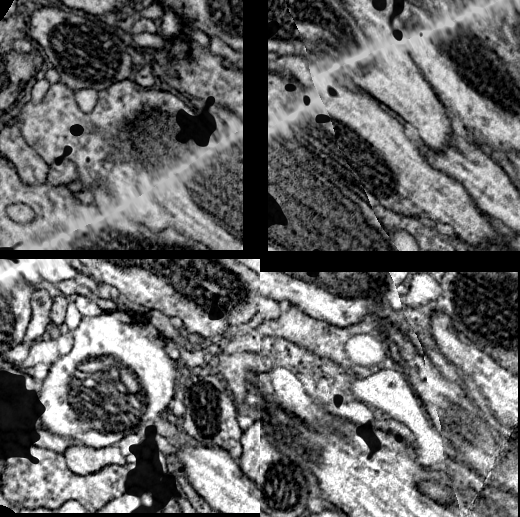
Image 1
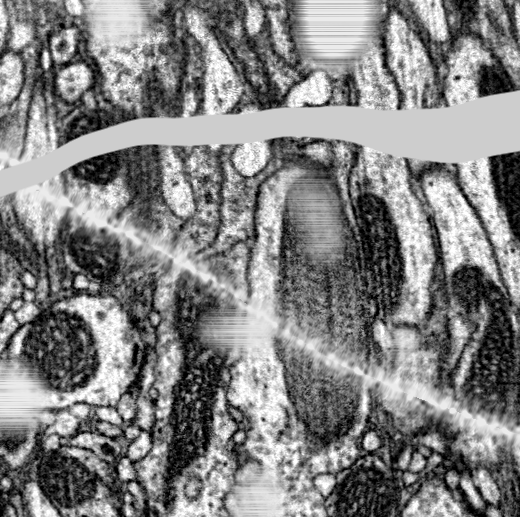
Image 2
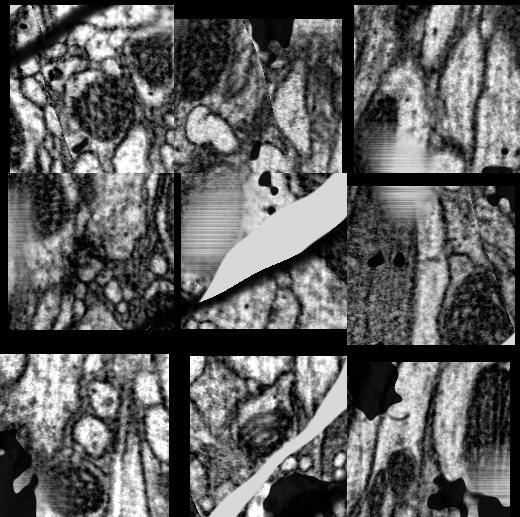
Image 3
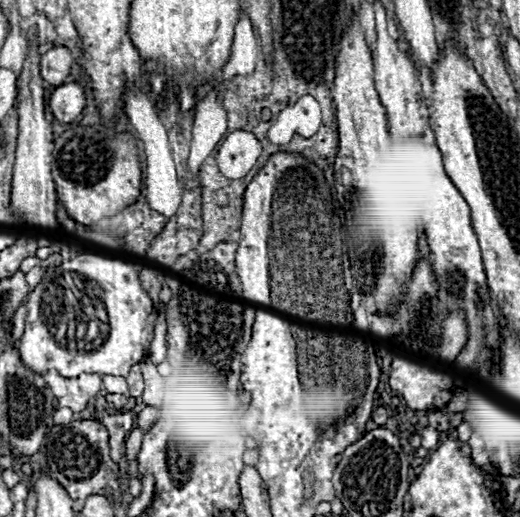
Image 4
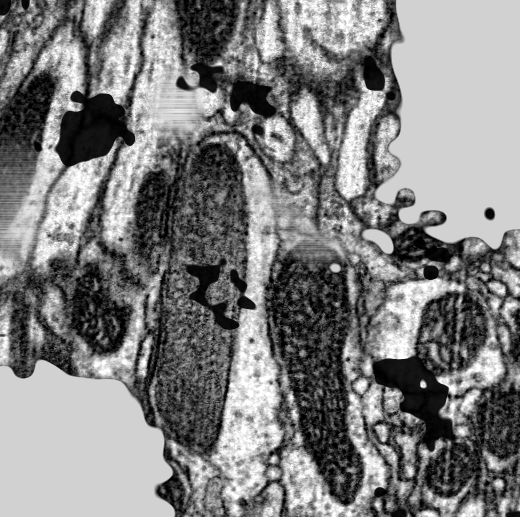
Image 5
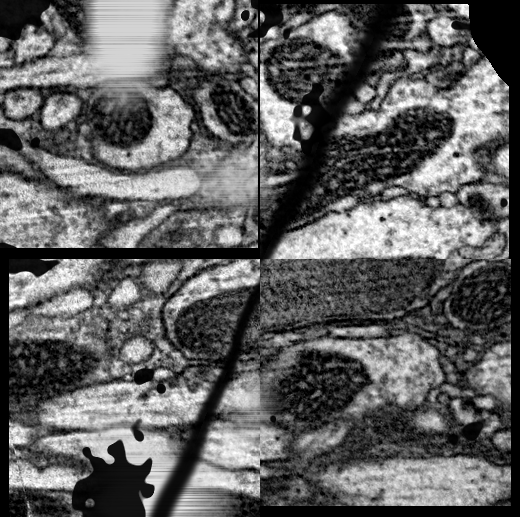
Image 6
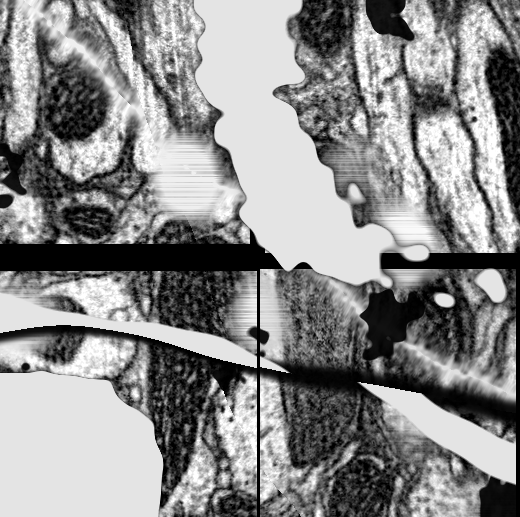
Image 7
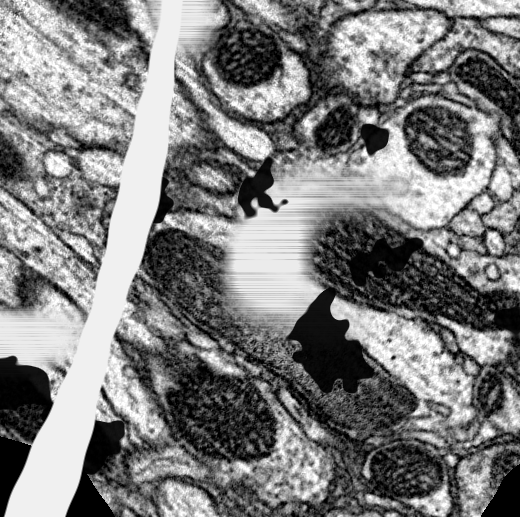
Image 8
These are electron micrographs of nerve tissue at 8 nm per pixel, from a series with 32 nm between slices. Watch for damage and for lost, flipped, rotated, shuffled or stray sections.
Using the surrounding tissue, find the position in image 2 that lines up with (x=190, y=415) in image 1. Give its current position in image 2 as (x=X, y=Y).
(x=81, y=268)

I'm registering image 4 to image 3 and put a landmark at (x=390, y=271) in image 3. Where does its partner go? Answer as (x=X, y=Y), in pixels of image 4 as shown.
(x=291, y=262)

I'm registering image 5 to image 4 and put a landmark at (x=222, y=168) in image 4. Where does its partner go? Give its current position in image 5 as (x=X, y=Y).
(x=292, y=152)

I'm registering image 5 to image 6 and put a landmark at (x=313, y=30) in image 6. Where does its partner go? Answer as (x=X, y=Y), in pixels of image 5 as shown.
(x=489, y=348)

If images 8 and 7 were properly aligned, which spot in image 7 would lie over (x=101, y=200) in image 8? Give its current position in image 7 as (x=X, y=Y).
(x=307, y=123)

